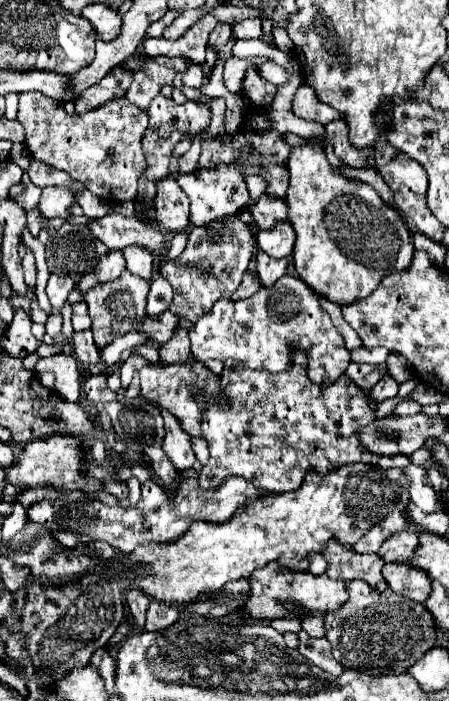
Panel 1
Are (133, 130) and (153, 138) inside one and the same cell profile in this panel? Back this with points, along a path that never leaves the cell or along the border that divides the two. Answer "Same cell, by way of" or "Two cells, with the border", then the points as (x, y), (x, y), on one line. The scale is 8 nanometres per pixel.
Two cells, with the border (135, 200), (138, 180), (140, 176), (143, 176), (147, 166), (146, 157), (141, 147), (142, 136), (144, 136), (144, 132), (149, 124), (147, 111)

